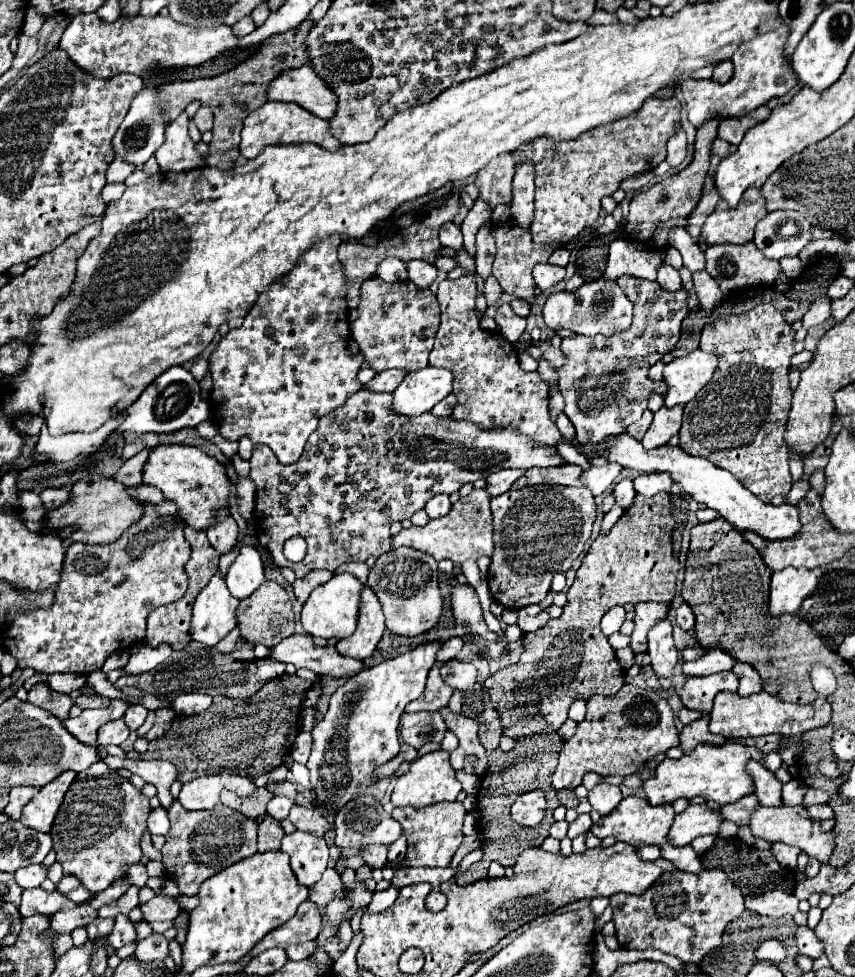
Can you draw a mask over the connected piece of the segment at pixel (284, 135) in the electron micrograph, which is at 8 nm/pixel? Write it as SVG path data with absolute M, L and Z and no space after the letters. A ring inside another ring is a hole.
M268 101L260 109L252 111L244 119L244 129L242 129L242 141L240 141L240 153L246 159L254 159L260 155L260 151L268 145L294 145L294 143L316 143L328 151L336 151L342 147L342 143L332 137L330 133L330 123L312 115L310 111L304 111L296 103L276 103Z

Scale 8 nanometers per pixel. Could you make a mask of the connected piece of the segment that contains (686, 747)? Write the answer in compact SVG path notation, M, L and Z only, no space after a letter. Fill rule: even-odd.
M702 715L700 719L684 725L684 729L680 731L680 749L684 751L684 755L688 751L694 751L694 747L700 743L724 743L726 741L722 735L710 733L708 723L710 723L710 715Z

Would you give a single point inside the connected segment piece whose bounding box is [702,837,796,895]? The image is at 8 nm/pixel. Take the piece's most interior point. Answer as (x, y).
(754, 871)

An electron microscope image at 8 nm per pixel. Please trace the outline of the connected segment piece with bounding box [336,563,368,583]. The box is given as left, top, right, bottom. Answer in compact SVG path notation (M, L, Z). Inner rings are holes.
M344 563L336 569L336 573L344 573L344 571L354 573L362 583L366 583L366 579L368 579L368 565L366 563Z

